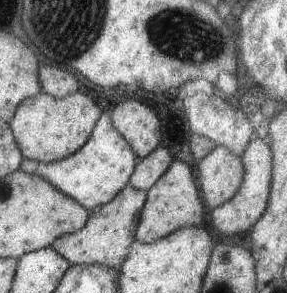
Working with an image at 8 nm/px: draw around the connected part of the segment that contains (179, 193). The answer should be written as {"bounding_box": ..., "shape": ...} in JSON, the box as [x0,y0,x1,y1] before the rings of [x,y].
{"bounding_box":[135,160,203,244],"shape":[[[174,160],[167,170],[146,190],[145,204],[141,207],[135,241],[147,244],[184,226],[199,226],[203,220],[203,204],[199,198],[195,175],[183,161]]]}

